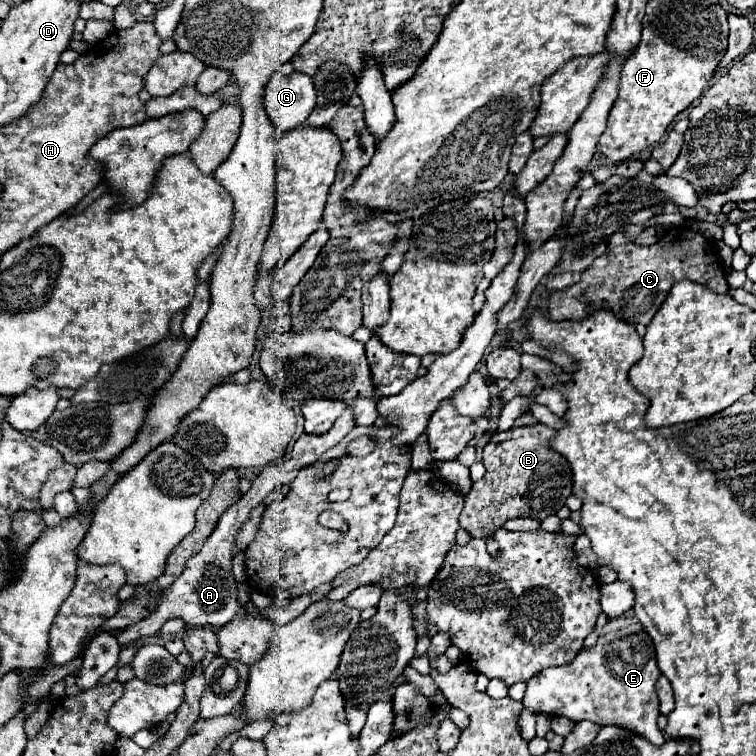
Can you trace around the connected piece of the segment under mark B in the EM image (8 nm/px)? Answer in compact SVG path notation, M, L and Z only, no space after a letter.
M532 412L516 418L508 432L492 436L482 454L486 476L474 482L460 514L460 526L472 538L492 538L494 530L500 530L510 518L534 518L542 522L566 504L566 498L572 494L570 464L566 464L562 454L546 446L550 436L554 436L554 430L540 424Z

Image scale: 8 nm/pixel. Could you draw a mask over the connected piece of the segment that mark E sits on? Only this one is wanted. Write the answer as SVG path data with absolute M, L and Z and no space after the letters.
M612 632L598 638L592 648L582 650L570 664L546 668L542 674L528 682L524 694L524 706L536 714L566 716L572 722L590 720L600 726L622 726L654 746L662 746L666 740L656 726L658 696L656 680L660 668L656 664L654 644L648 634L636 634L630 638L612 638Z

